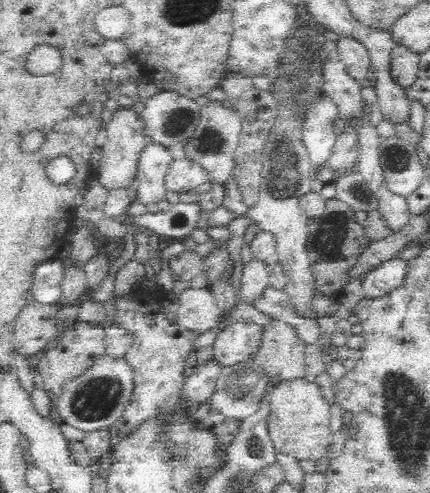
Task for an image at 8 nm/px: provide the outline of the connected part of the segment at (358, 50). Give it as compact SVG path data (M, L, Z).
M342 36L337 40L337 53L348 75L355 81L363 81L371 70L371 60L367 48L356 38Z

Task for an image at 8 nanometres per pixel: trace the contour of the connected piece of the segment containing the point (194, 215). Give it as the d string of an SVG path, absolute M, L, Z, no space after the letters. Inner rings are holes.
M180 200L172 205L168 211L158 211L145 213L136 218L132 218L138 228L152 230L152 224L156 226L153 230L158 235L167 237L170 241L181 240L191 236L196 230L196 224L200 220L203 208L199 201L195 203L185 203Z

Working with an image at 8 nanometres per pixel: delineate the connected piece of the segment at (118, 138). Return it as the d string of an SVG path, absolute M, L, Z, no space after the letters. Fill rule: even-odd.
M119 108L104 127L106 139L101 147L103 156L96 172L96 181L108 192L127 191L136 182L140 154L148 141L144 121L132 109Z

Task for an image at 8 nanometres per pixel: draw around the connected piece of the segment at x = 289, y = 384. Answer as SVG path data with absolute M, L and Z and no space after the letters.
M304 379L282 381L270 388L270 412L267 416L268 435L278 452L294 456L298 460L322 458L326 454L328 439L332 434L329 428L330 407L322 397L320 387Z

